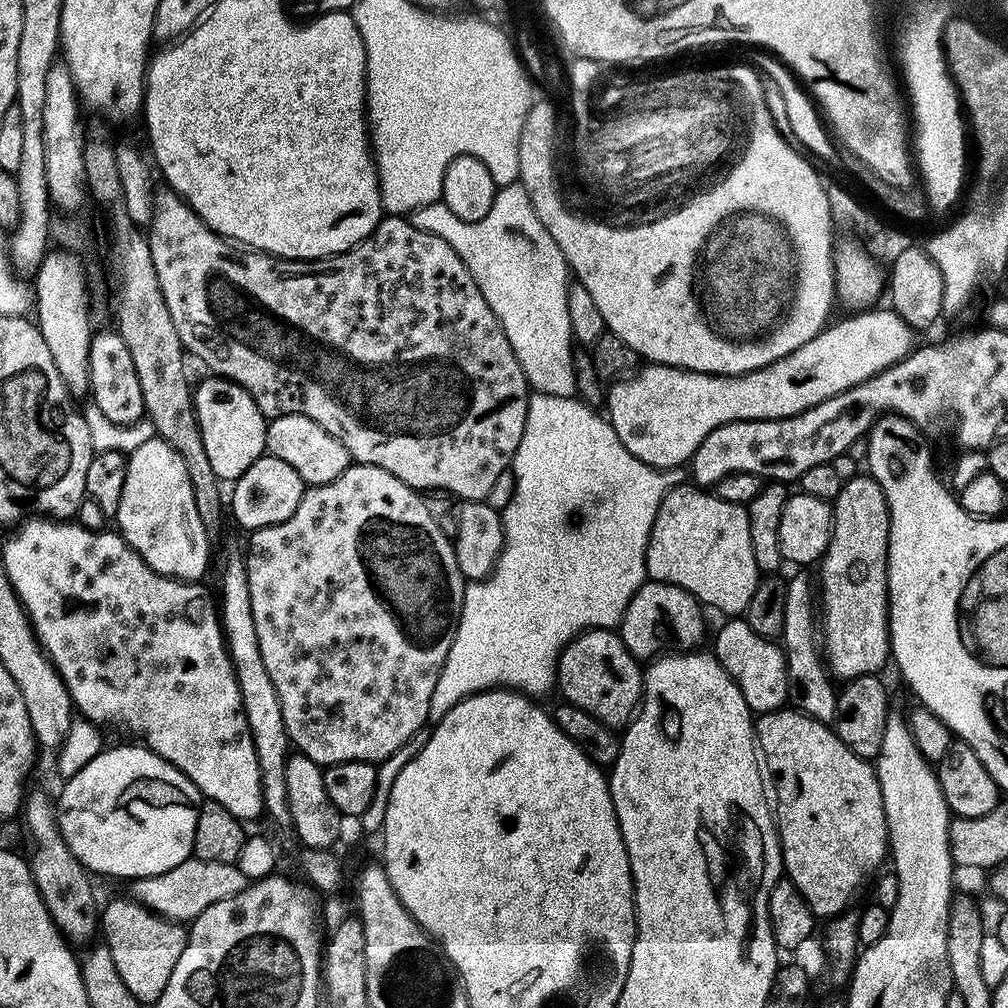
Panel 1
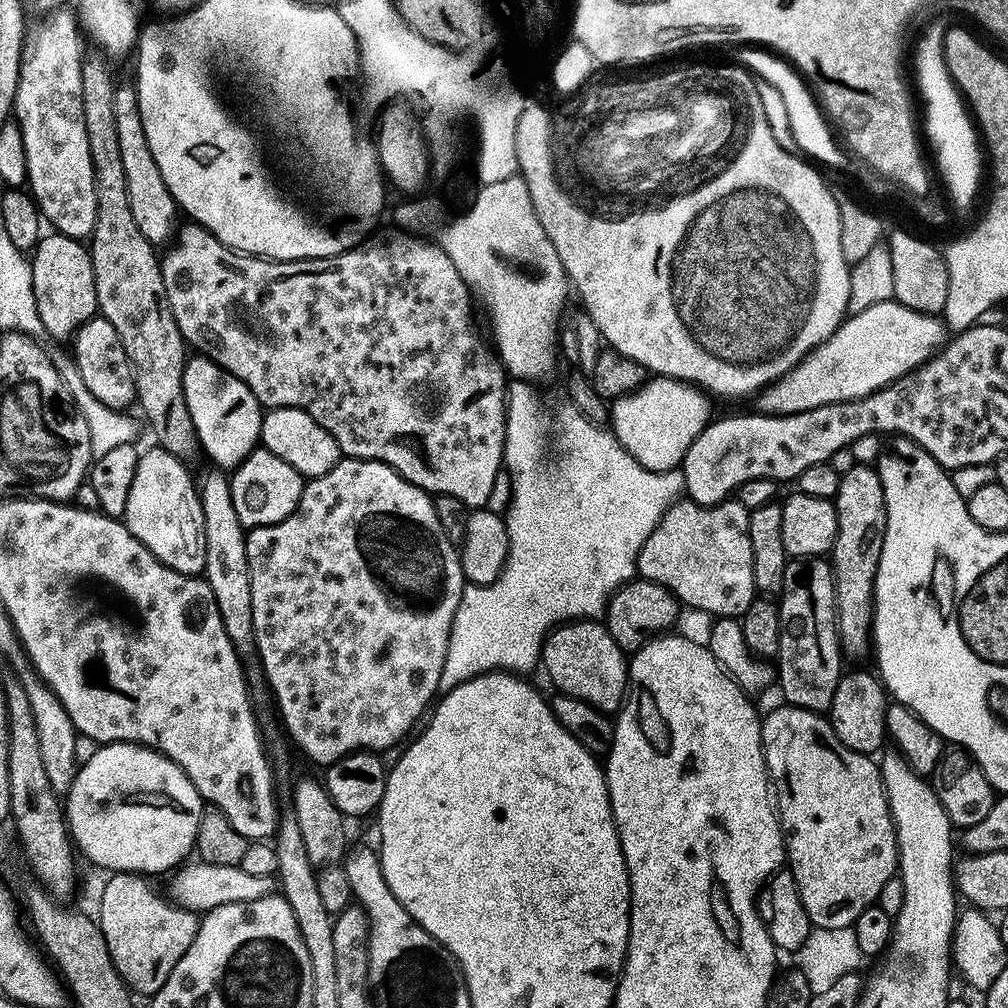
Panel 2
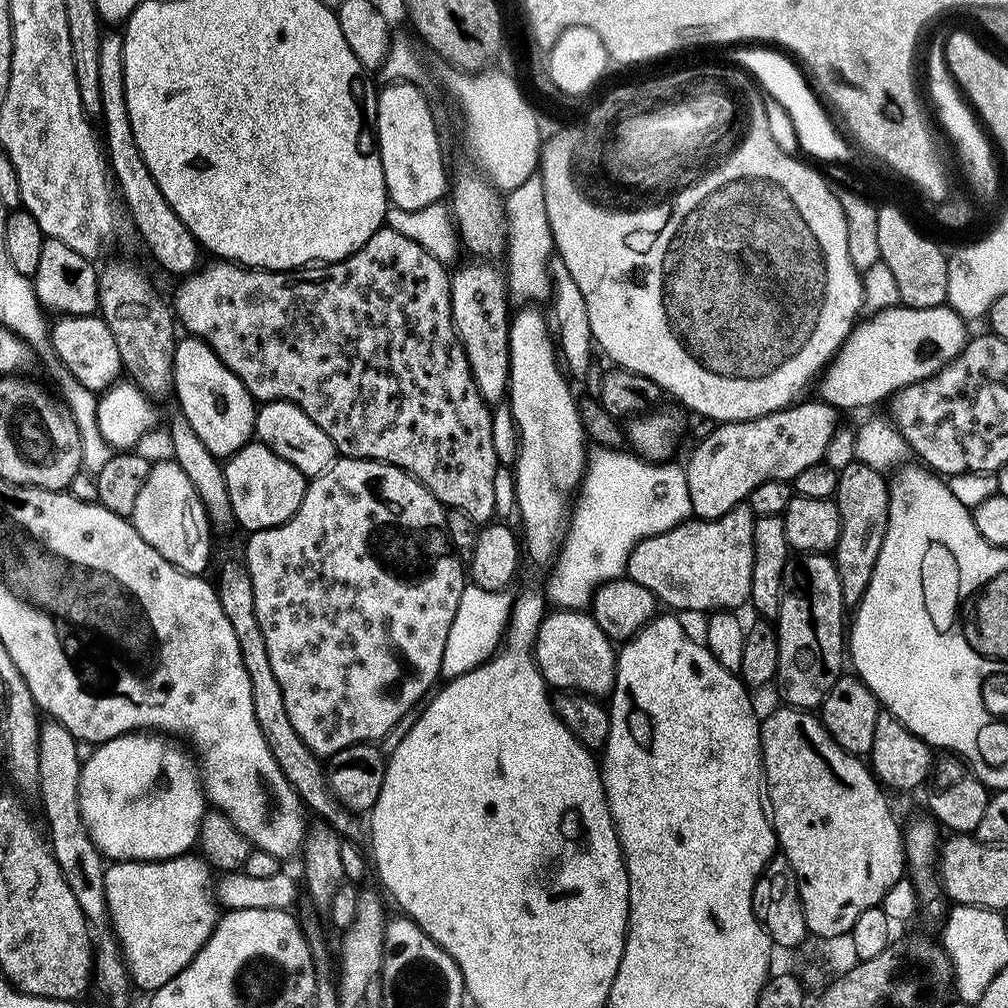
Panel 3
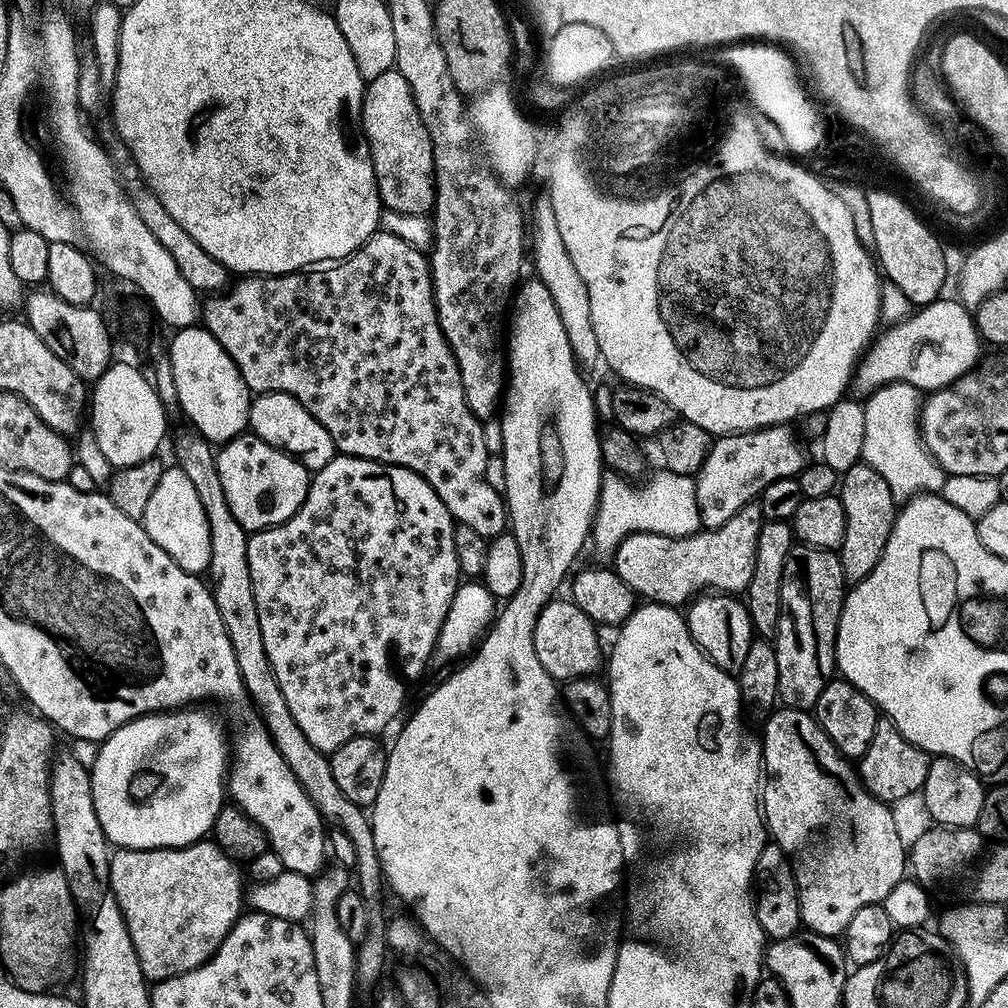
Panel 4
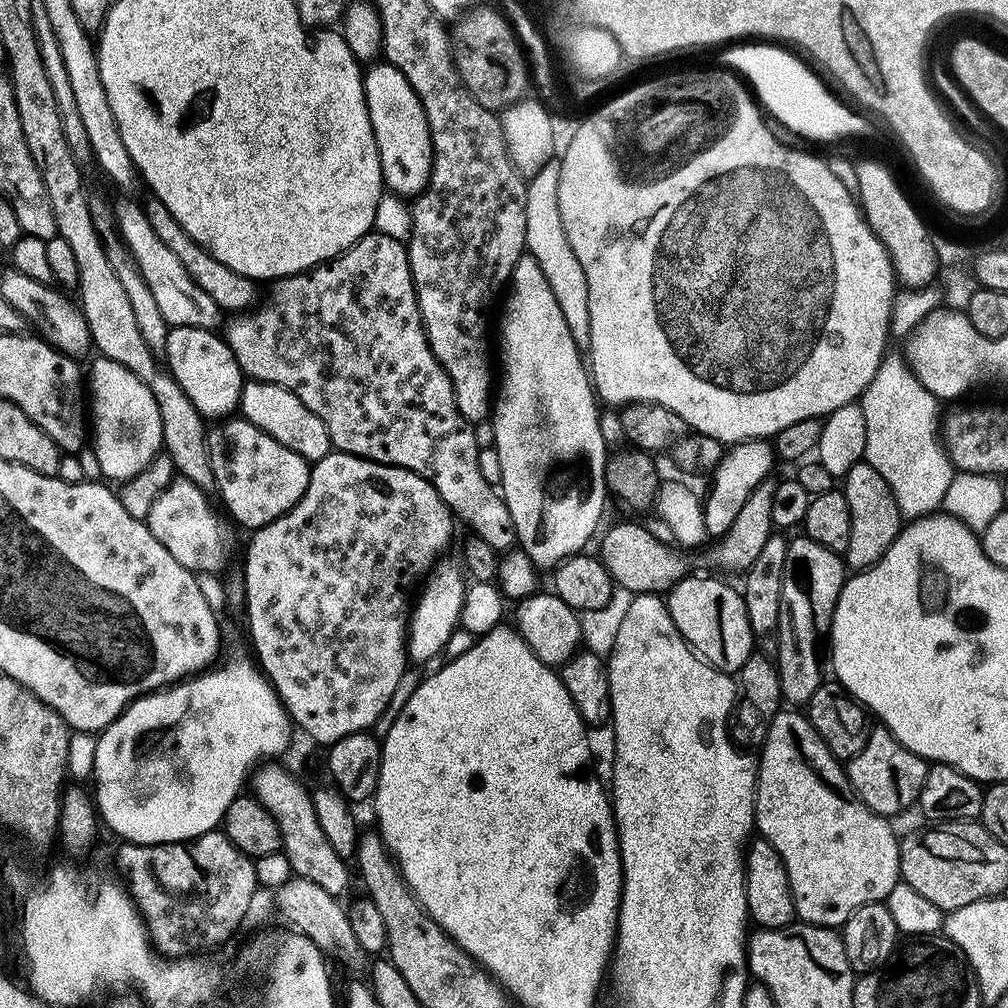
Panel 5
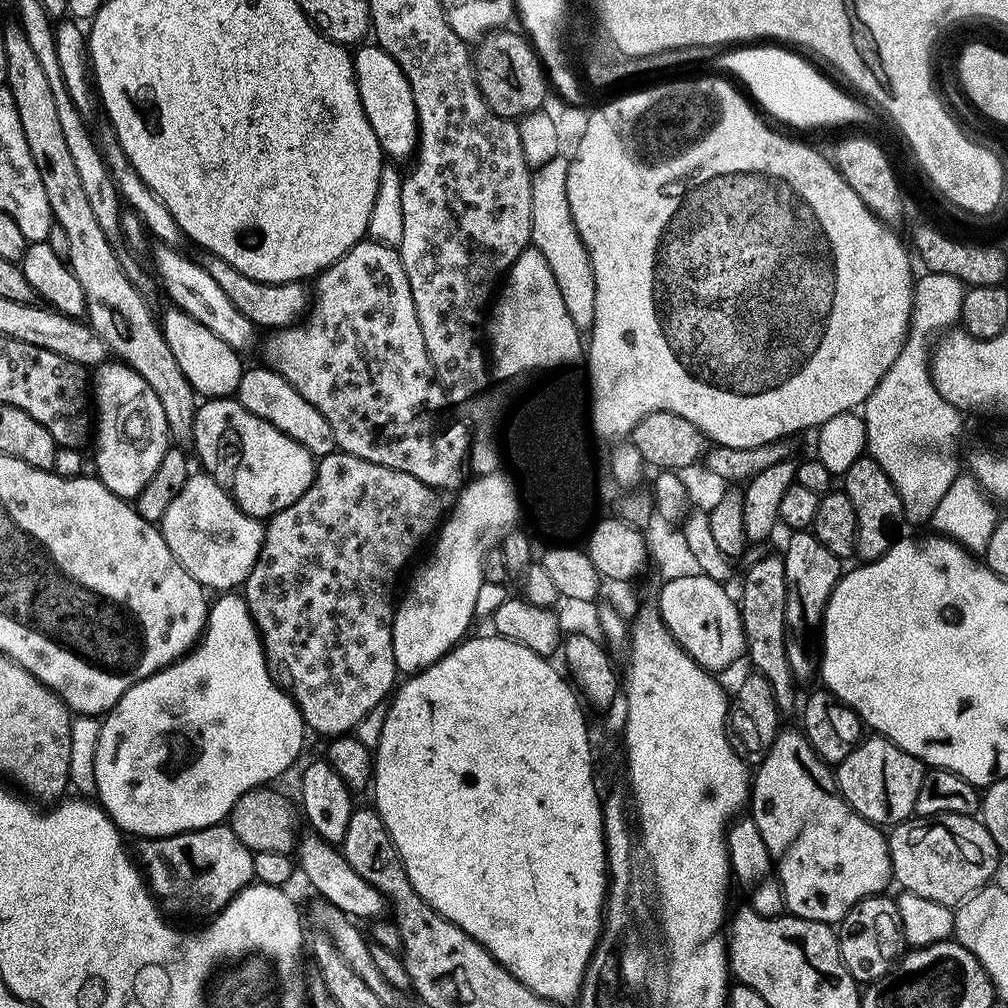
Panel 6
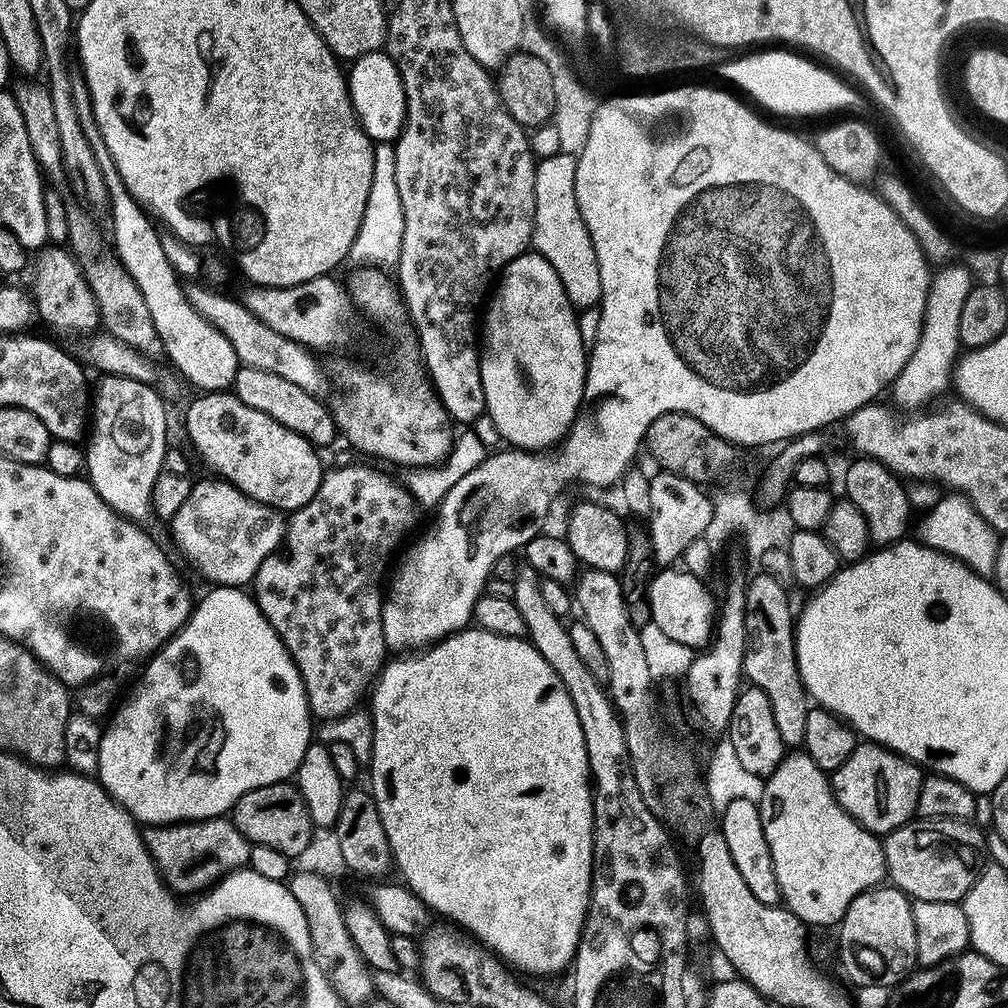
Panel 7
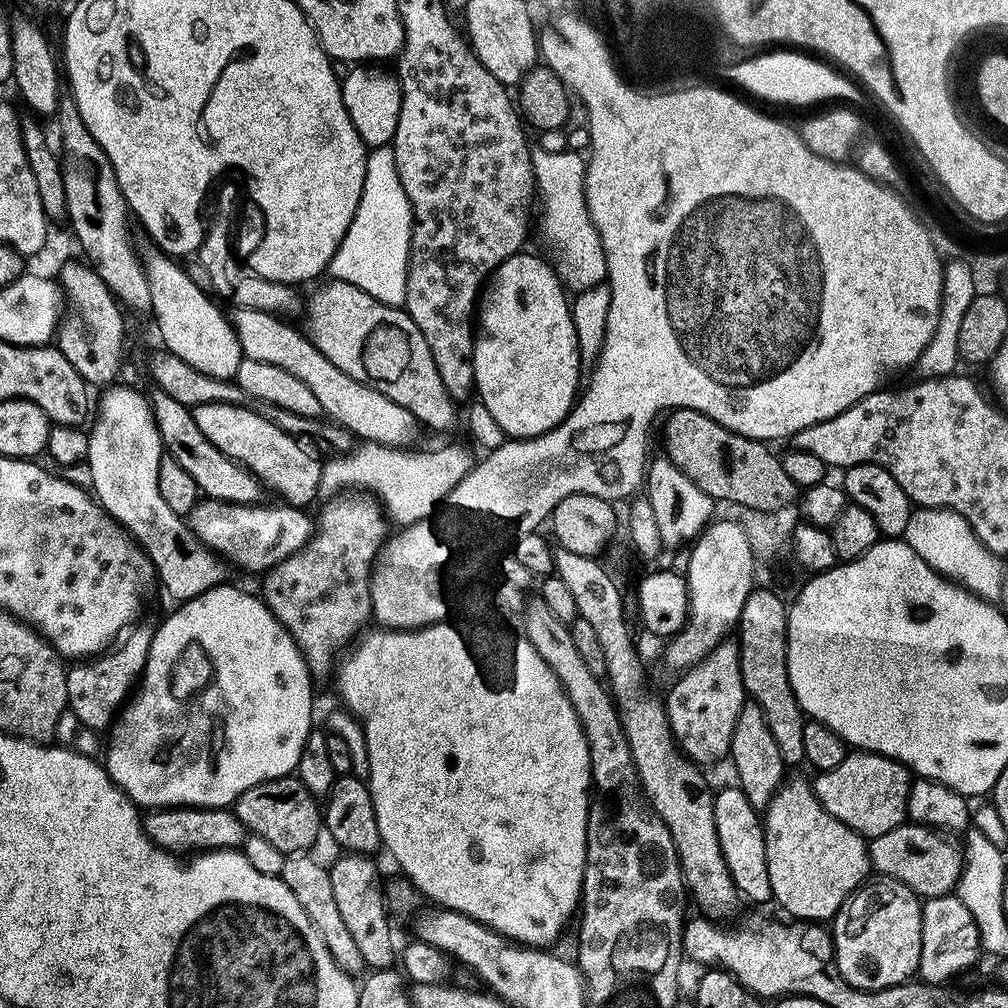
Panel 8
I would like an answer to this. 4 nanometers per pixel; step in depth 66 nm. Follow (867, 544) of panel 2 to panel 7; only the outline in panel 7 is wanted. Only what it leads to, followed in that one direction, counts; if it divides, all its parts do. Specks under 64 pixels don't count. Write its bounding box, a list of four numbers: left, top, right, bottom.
[843,458,914,546]

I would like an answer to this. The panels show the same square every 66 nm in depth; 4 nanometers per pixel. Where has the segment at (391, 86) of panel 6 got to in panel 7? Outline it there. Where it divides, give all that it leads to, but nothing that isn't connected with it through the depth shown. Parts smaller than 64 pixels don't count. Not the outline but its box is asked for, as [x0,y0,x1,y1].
[346,51,406,142]

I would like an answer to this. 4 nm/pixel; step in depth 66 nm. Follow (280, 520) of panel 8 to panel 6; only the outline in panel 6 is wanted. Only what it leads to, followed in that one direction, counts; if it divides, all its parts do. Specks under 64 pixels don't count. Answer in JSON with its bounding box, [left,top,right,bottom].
[158,470,266,594]

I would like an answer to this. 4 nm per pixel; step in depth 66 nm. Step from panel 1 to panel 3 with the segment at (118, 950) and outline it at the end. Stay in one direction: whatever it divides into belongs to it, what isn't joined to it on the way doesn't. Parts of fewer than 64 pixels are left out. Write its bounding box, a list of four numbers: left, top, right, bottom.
[104,854,218,994]

